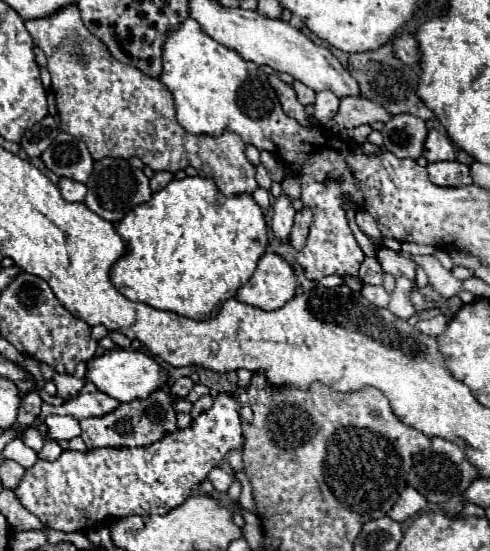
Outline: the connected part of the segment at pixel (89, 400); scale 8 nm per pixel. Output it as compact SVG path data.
M101 391L79 393L77 397L73 397L71 401L67 401L61 407L53 407L49 403L43 403L39 419L43 421L51 413L51 415L69 415L69 417L81 421L85 417L101 417L101 415L107 415L107 413L111 413L117 407L119 407L119 401L115 401L113 397L109 397L109 395L101 393Z

